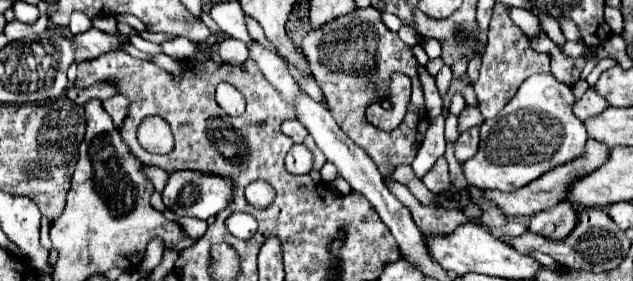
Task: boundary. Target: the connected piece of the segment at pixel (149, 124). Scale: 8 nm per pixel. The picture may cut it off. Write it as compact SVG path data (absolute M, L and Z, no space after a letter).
M146 117L138 127L138 142L150 153L168 154L174 147L174 137L169 124L162 118Z

